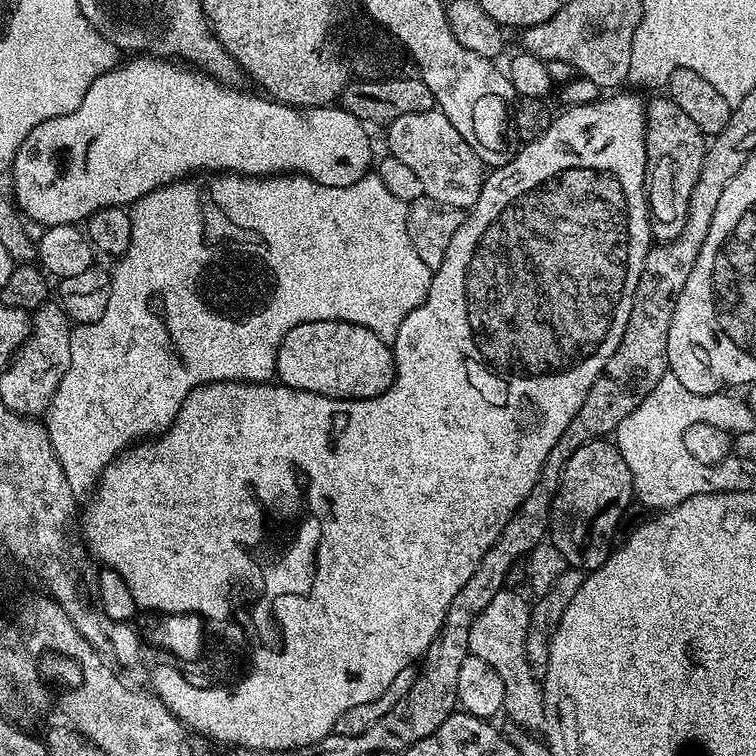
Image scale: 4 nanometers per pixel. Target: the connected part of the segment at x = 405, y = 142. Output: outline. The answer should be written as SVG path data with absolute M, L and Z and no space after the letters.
M439 110L402 114L402 118L394 118L394 122L387 125L386 132L387 151L414 170L422 182L425 196L449 208L471 209L480 197L486 179L486 165L478 158L478 154L474 154L466 138L462 138L462 134L450 126L450 118L446 118Z

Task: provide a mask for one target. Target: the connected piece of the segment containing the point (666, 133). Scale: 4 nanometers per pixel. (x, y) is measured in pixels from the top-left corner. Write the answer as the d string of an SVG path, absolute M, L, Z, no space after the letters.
M660 94L647 101L644 110L644 137L646 138L647 165L644 170L648 210L652 219L652 235L657 241L667 242L682 234L686 214L690 210L690 194L694 194L694 182L698 182L698 170L702 170L706 137L694 121L678 107L667 94Z

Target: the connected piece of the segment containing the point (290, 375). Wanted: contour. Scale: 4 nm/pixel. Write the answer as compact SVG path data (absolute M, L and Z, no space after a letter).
M341 320L302 322L278 346L275 379L287 388L301 388L335 400L369 400L382 395L395 377L389 341L366 326Z

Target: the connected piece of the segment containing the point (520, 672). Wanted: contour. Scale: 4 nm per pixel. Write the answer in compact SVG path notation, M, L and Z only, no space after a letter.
M505 590L494 594L486 610L477 614L470 626L468 651L482 658L482 662L490 662L490 666L498 670L498 678L502 678L502 686L506 686L503 711L508 712L509 718L528 728L524 730L540 730L544 727L544 690L526 658L526 638L531 617L529 601L524 601L518 593Z

